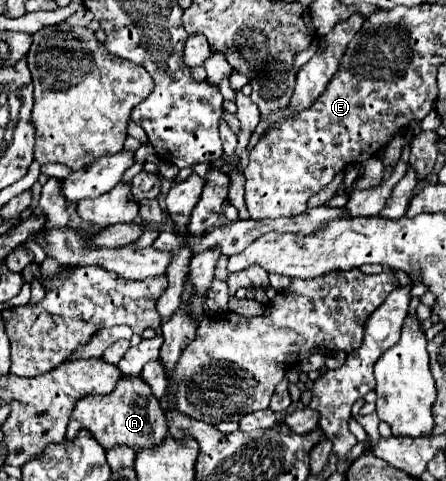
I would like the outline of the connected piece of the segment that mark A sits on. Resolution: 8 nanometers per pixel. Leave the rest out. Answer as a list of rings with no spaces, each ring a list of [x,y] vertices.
[[[124,376],[120,378],[120,384],[116,384],[116,390],[108,396],[88,396],[76,402],[72,410],[72,418],[68,422],[66,438],[74,440],[78,430],[90,430],[90,434],[102,444],[104,448],[112,446],[132,446],[134,450],[140,448],[154,448],[158,446],[166,434],[168,434],[168,420],[164,416],[164,410],[160,408],[160,402],[152,394],[150,386],[140,376]]]

